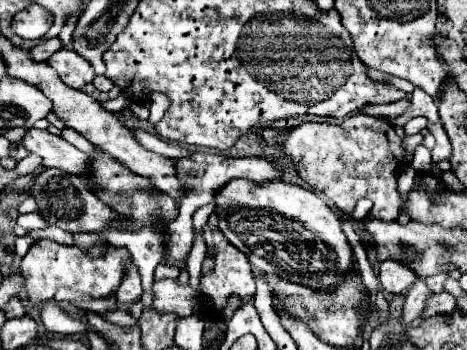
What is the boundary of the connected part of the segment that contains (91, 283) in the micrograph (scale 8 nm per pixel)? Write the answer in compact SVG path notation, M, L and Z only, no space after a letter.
M41 239L35 241L33 247L27 251L27 255L21 261L21 273L27 281L27 295L33 305L43 305L47 301L53 301L53 295L61 287L83 291L91 297L103 297L117 291L117 287L123 281L125 275L125 263L131 259L127 249L117 249L113 245L107 247L105 257L91 259L87 257L79 247L63 247L55 241Z

